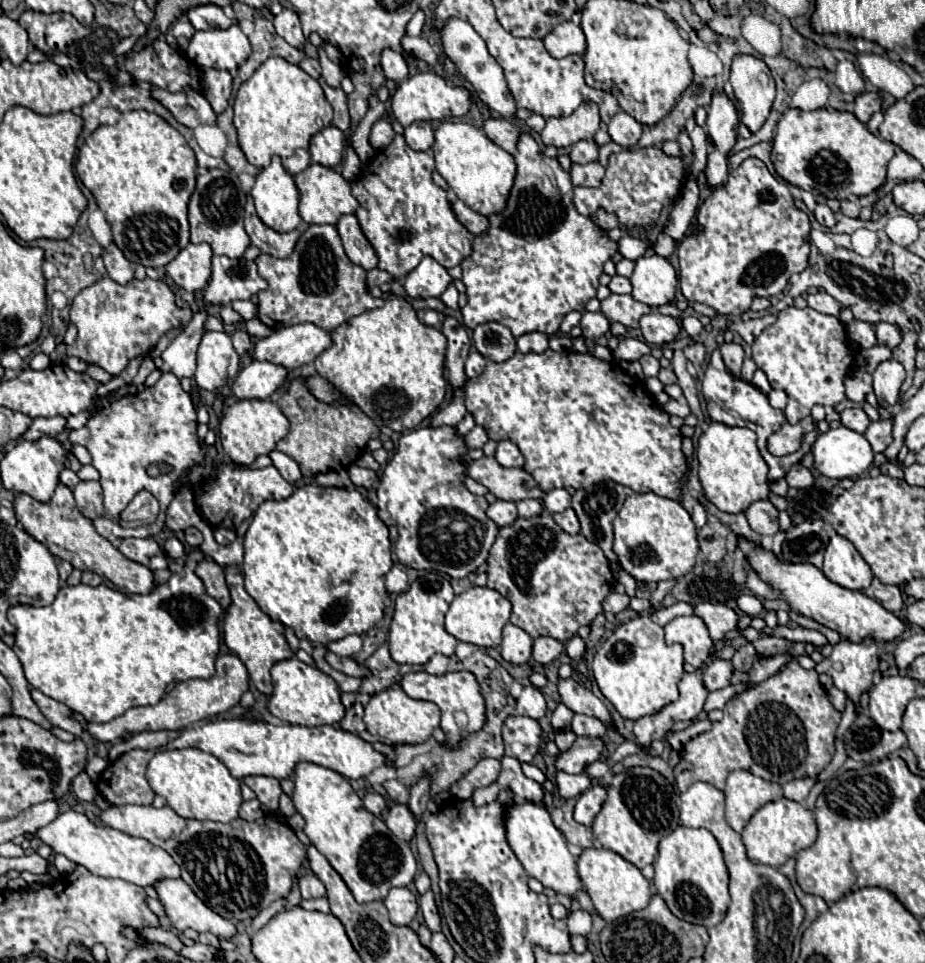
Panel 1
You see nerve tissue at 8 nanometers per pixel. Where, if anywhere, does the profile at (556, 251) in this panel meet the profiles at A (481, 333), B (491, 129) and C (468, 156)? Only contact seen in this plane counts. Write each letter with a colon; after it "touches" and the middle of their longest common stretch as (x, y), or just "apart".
A: touches (498, 323)
B: touches (516, 143)
C: touches (510, 188)

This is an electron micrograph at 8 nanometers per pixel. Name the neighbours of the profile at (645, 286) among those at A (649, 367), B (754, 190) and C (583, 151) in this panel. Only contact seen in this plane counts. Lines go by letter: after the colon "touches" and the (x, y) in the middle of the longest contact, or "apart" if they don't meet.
A: apart
B: touches (677, 279)
C: apart

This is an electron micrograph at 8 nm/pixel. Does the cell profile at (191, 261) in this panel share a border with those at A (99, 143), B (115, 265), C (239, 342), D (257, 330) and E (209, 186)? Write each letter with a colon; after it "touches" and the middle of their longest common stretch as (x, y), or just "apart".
A: touches (176, 254)
B: apart
C: apart
D: apart
E: touches (206, 243)

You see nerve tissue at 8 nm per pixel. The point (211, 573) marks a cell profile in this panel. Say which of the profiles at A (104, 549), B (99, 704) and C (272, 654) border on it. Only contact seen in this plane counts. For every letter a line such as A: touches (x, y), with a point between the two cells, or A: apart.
A: apart
B: touches (206, 590)
C: touches (227, 586)

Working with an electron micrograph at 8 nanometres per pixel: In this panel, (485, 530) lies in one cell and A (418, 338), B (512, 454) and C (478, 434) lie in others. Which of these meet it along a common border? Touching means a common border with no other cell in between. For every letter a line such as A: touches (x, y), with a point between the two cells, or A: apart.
A: touches (413, 429)
B: apart
C: touches (466, 443)

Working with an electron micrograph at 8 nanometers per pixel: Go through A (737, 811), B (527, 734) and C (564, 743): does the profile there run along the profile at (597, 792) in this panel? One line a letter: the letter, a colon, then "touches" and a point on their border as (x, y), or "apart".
A: apart
B: apart
C: apart

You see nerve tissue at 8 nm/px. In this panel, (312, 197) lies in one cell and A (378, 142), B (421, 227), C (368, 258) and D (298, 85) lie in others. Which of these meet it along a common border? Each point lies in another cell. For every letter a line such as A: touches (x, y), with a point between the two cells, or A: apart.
A: apart
B: touches (354, 197)
C: touches (343, 215)
D: touches (303, 169)

